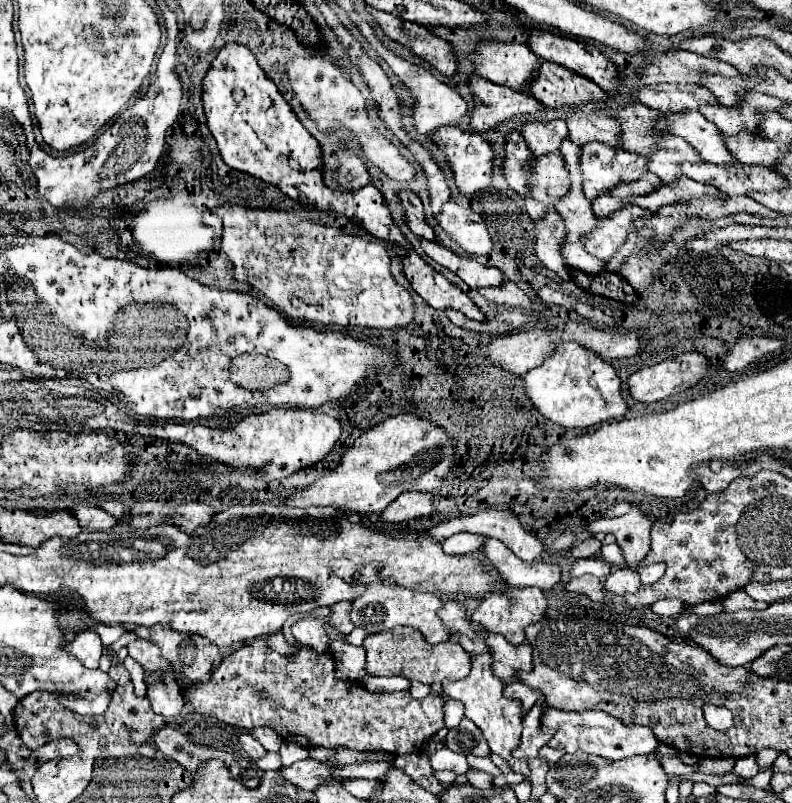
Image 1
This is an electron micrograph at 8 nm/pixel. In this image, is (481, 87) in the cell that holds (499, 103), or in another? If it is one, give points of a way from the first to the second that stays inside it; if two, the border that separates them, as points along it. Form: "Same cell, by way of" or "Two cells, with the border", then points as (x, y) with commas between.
Same cell, by way of (489, 99)

